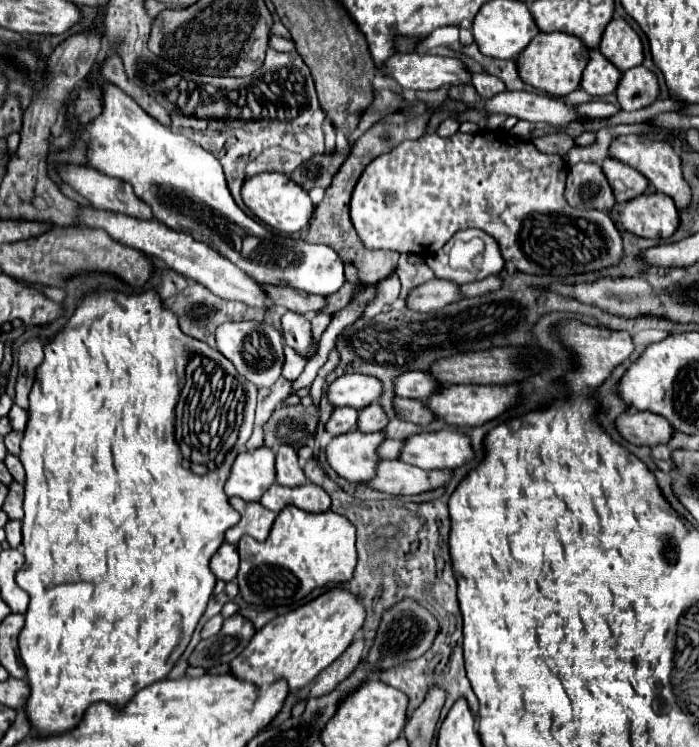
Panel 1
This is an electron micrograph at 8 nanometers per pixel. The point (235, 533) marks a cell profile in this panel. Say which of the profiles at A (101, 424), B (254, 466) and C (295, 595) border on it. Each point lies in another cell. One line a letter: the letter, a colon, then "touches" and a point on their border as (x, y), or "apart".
A: touches (238, 520)
B: touches (243, 498)
C: touches (255, 538)

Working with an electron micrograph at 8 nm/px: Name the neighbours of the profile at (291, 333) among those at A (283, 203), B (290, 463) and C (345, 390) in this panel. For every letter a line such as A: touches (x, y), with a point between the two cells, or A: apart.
A: apart
B: apart
C: apart

